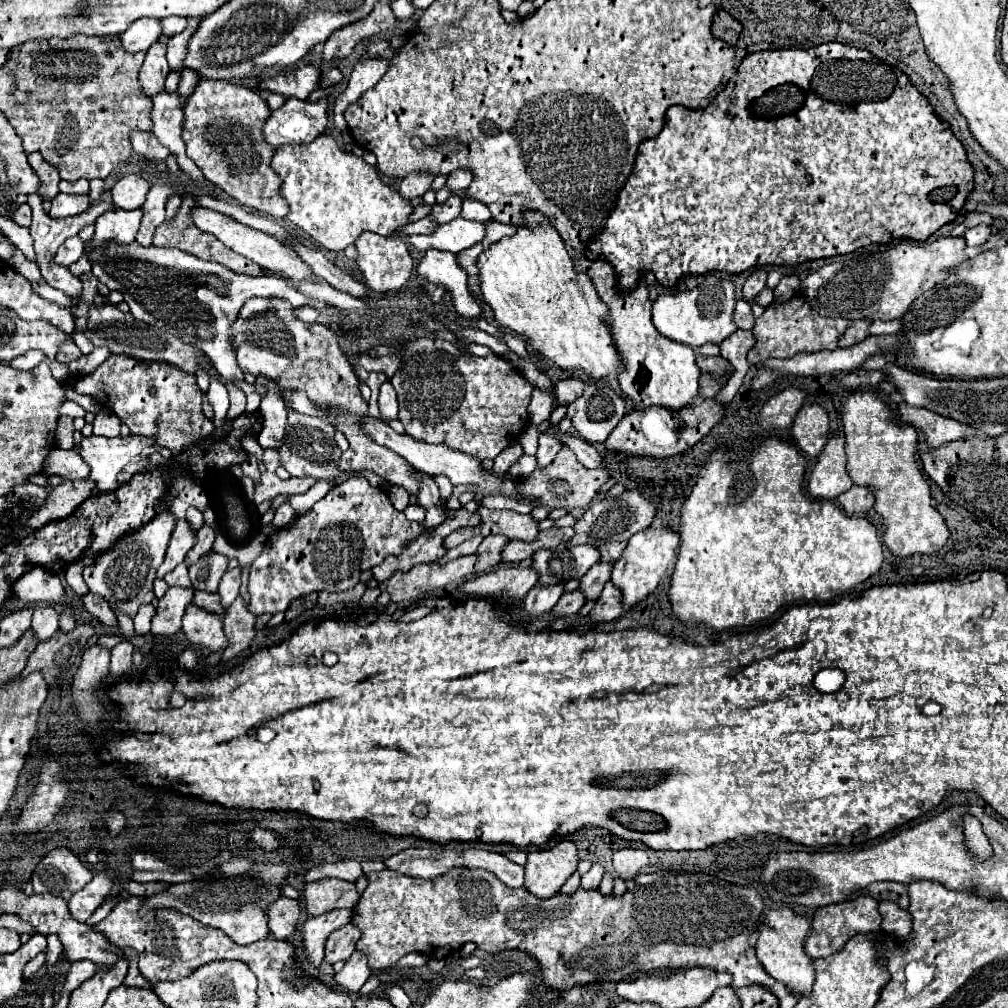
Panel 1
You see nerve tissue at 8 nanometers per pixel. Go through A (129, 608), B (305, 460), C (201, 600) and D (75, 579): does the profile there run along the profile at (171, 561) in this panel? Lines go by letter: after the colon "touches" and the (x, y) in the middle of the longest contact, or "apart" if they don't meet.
A: touches (166, 549)
B: apart
C: apart
D: apart

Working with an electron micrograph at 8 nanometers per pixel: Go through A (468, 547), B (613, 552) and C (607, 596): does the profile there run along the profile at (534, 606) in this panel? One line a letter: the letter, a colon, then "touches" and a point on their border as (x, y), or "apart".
A: apart
B: apart
C: apart

